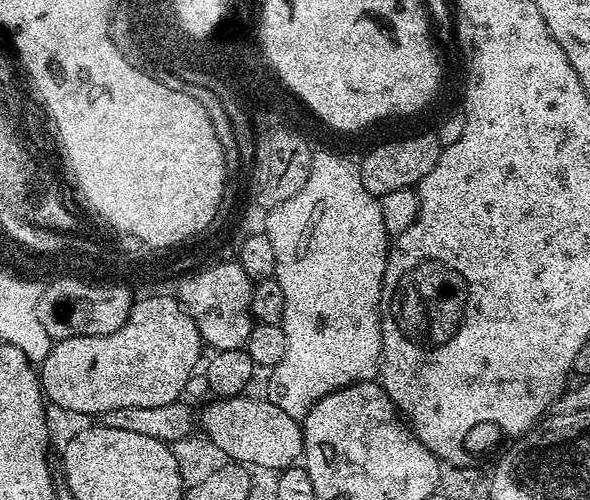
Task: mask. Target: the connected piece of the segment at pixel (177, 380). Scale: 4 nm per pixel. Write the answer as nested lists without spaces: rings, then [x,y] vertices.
[[[143,298],[141,306],[133,308],[129,321],[113,333],[74,335],[52,342],[51,351],[43,359],[38,372],[39,382],[46,402],[52,408],[60,407],[75,415],[102,417],[109,409],[129,409],[129,405],[169,405],[182,396],[179,394],[186,389],[202,351],[205,351],[203,338],[186,307],[175,307],[171,299]]]

